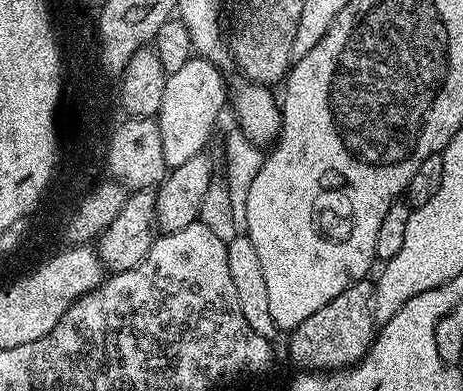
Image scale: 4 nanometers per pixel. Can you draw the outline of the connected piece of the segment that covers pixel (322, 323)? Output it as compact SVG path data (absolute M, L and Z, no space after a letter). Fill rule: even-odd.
M363 278L343 289L339 297L327 301L323 309L311 313L307 321L288 332L290 361L297 369L309 373L343 371L359 362L373 346L375 332L379 327L375 317L376 296L376 286L368 278Z

